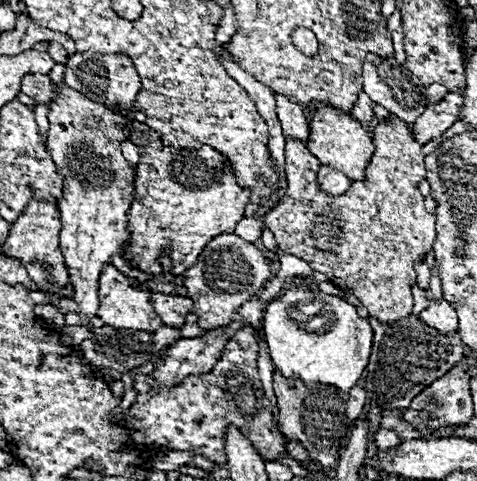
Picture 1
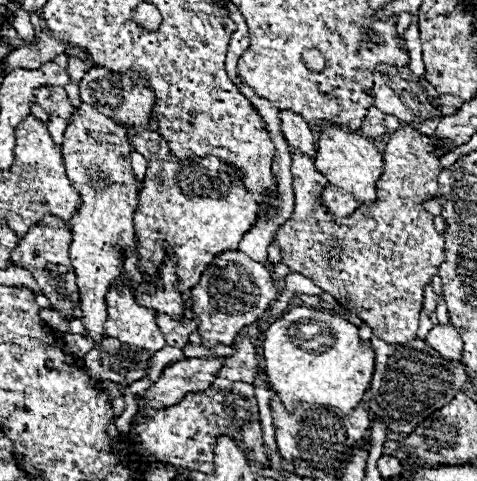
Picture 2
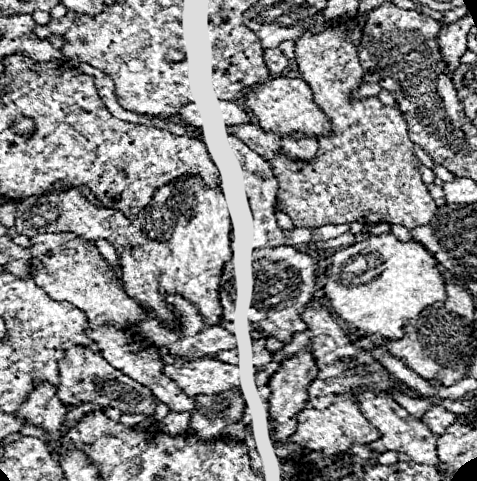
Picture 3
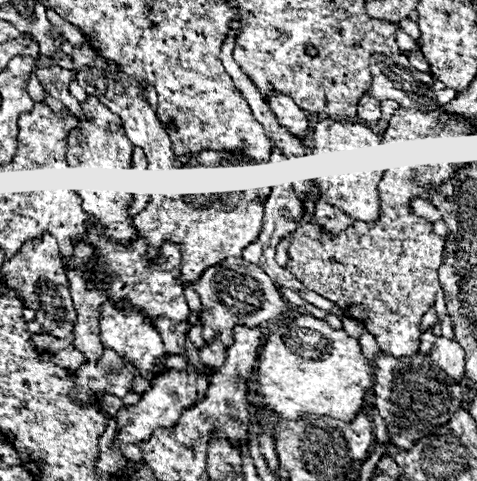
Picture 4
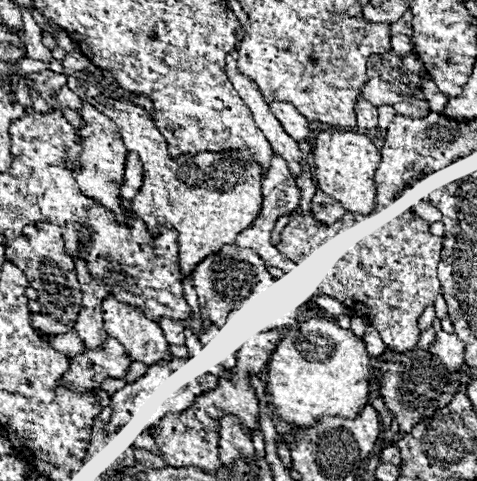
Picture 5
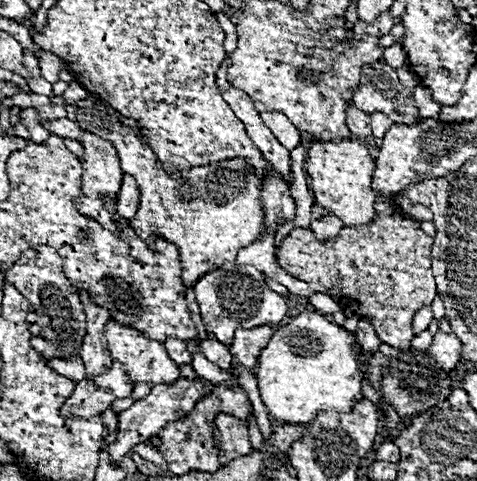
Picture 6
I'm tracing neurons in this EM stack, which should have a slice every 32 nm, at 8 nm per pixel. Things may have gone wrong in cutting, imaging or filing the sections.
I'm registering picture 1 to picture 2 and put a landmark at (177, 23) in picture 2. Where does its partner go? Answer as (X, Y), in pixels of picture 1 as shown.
(158, 11)

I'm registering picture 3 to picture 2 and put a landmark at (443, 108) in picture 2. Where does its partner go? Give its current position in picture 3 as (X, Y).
(318, 3)

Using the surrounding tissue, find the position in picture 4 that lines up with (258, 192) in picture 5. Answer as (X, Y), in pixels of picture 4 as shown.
(262, 209)

